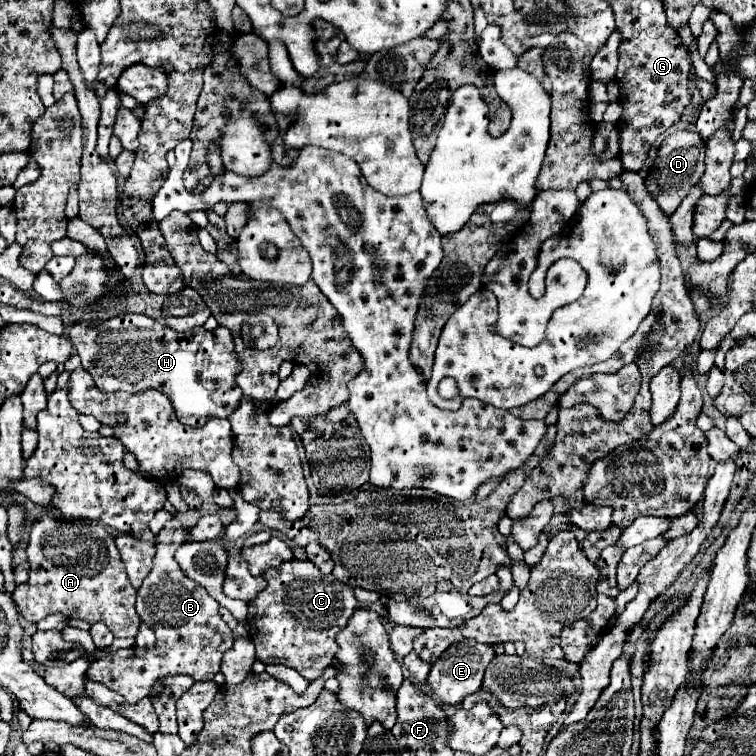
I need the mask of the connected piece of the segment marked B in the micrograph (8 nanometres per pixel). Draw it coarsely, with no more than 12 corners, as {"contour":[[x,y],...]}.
{"contour":[[184,527],[154,535],[136,611],[156,647],[86,671],[130,703],[164,675],[220,671],[232,629],[174,559]]}

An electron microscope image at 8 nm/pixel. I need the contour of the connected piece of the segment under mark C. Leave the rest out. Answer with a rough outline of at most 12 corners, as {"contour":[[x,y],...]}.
{"contour":[[310,561],[264,571],[248,603],[266,665],[314,681],[360,607]]}

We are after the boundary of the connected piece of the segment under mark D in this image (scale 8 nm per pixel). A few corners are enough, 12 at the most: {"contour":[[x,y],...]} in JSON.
{"contour":[[694,131],[662,141],[644,185],[666,217],[704,173]]}

